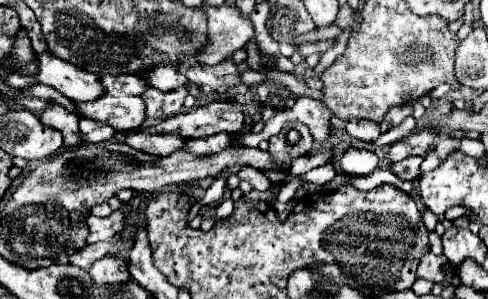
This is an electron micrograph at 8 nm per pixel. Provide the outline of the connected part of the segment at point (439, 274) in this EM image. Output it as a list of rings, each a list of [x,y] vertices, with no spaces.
[[[426,253],[418,267],[418,277],[428,279],[432,283],[442,283],[444,281],[444,265],[446,265],[446,257]]]

